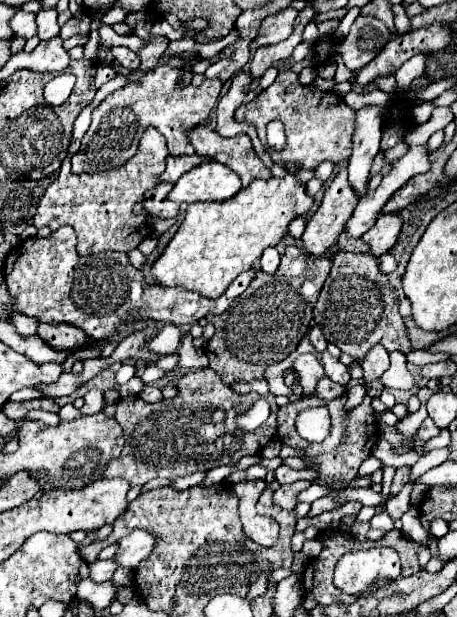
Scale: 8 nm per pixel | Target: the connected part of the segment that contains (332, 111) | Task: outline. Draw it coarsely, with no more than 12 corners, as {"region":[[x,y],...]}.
{"region":[[298,74],[274,84],[236,110],[256,126],[286,126],[274,162],[314,170],[346,162],[356,114]]}

